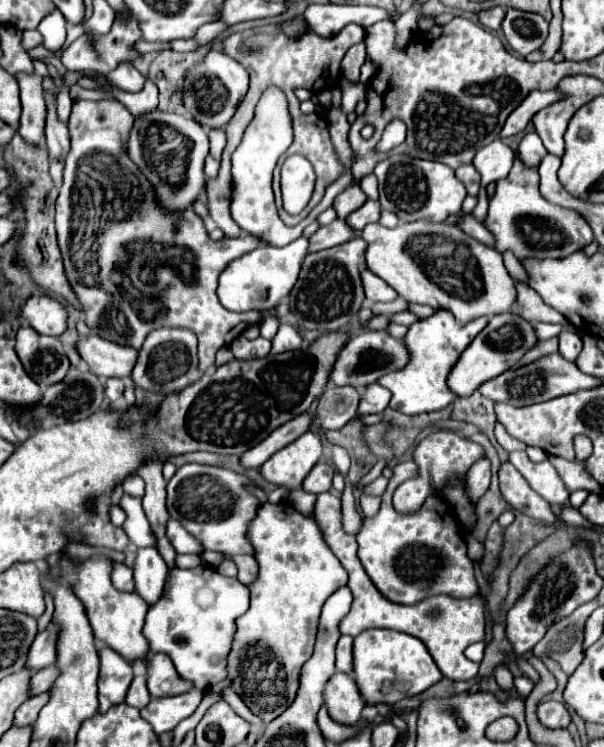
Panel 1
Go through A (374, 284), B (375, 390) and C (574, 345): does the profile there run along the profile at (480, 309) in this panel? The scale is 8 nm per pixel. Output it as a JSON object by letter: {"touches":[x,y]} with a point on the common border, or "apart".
{"A":{"touches":[382,279]},"B":"apart","C":"apart"}

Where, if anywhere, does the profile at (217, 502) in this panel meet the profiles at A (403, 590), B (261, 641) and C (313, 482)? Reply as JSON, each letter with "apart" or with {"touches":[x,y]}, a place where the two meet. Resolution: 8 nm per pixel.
{"A":"apart","B":{"touches":[246,530]},"C":"apart"}

